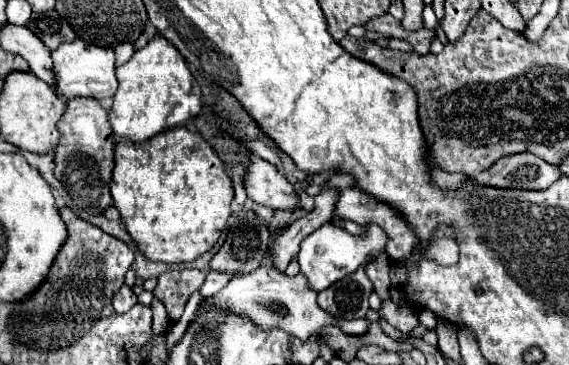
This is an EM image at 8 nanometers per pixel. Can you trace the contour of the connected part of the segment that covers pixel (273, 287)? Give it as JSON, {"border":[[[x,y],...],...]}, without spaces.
{"border":[[[261,264],[257,270],[249,274],[235,276],[233,282],[225,286],[225,290],[203,300],[201,304],[215,304],[221,308],[239,310],[239,314],[249,314],[265,330],[271,330],[273,326],[281,326],[285,332],[297,338],[307,338],[309,334],[319,332],[323,326],[331,326],[331,324],[333,326],[337,324],[341,330],[345,330],[345,334],[351,334],[351,336],[359,336],[367,332],[367,320],[337,320],[325,310],[321,310],[315,298],[317,298],[317,292],[309,288],[309,282],[303,274],[297,274],[291,278],[269,264]]]}

